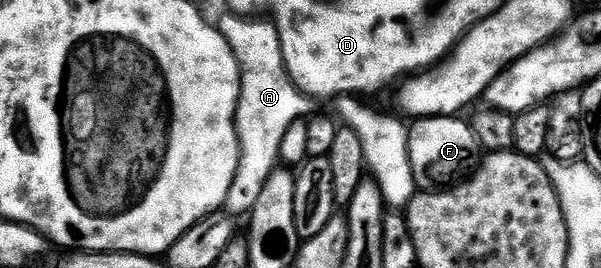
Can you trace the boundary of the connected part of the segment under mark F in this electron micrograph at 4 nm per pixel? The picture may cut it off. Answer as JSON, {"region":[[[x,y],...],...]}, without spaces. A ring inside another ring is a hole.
{"region":[[[458,116],[419,119],[409,129],[409,159],[416,190],[437,193],[453,189],[479,168],[485,153],[474,128]]]}

